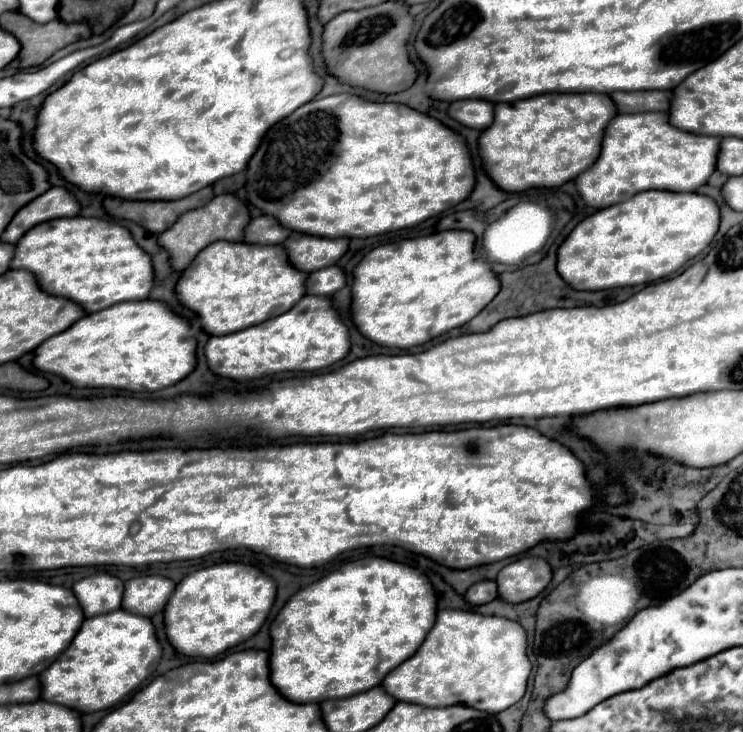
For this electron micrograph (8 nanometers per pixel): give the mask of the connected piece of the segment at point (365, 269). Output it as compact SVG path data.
M447 230L373 248L353 270L351 318L357 330L383 348L409 350L469 322L495 298L501 288L497 276L489 268L489 262L475 256L473 244L475 236L471 232Z

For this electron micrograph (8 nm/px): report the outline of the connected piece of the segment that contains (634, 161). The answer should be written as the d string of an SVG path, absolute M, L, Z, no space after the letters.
M667 112L619 114L605 128L599 158L575 178L575 186L591 208L607 208L645 190L693 192L713 174L719 140L677 130L669 124Z

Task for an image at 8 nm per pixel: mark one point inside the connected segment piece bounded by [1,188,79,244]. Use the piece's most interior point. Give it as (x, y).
(55, 203)

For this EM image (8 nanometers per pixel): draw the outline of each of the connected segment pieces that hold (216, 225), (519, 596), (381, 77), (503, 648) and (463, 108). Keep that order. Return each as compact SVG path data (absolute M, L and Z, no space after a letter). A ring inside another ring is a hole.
M221 194L215 196L209 204L203 208L185 212L169 230L159 234L159 246L163 246L169 252L169 262L173 270L185 270L189 262L195 258L197 252L201 252L205 246L217 240L229 240L229 242L241 242L245 222L249 222L249 210L243 202L239 202L233 194Z
M521 558L497 574L497 592L509 604L521 604L541 594L551 582L551 566L543 558Z
M385 2L355 12L341 12L329 20L323 26L321 44L327 72L333 74L341 84L359 86L379 94L407 90L417 78L417 70L407 52L407 40L413 26L413 16L409 16L407 10L409 8L399 2Z
M439 610L421 648L385 676L381 688L399 702L421 706L465 704L499 714L519 702L527 688L531 662L525 656L527 634L519 622L467 610Z
M459 100L449 104L447 114L465 128L485 130L493 122L493 104L485 100Z

